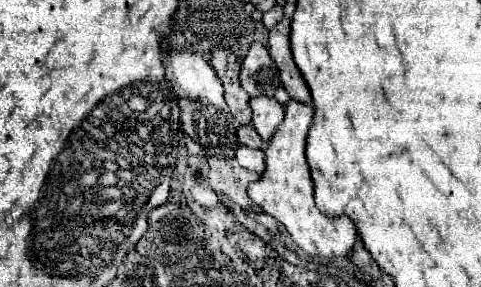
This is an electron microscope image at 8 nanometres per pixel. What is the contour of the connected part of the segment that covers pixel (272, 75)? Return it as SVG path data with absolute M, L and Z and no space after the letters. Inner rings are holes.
M254 43L246 59L242 61L240 83L248 91L250 97L256 97L256 95L274 97L274 91L280 85L278 69L268 49L262 43Z

